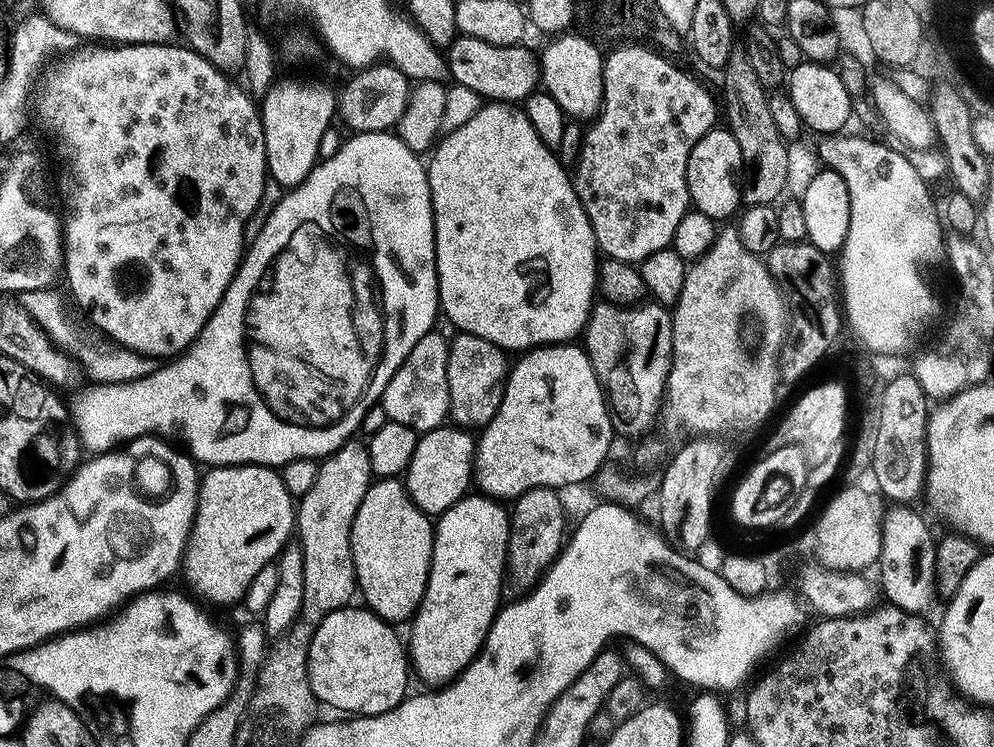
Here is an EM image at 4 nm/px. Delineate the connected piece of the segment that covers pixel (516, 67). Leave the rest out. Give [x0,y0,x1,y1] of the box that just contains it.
[446,35,541,105]

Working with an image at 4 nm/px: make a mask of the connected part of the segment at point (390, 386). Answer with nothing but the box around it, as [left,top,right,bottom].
[382,330,450,434]

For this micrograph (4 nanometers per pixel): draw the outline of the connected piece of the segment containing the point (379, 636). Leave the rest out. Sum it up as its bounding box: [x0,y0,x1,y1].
[306,606,410,716]

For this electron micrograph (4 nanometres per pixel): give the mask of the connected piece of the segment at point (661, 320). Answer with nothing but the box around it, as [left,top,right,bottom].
[582,302,672,438]

